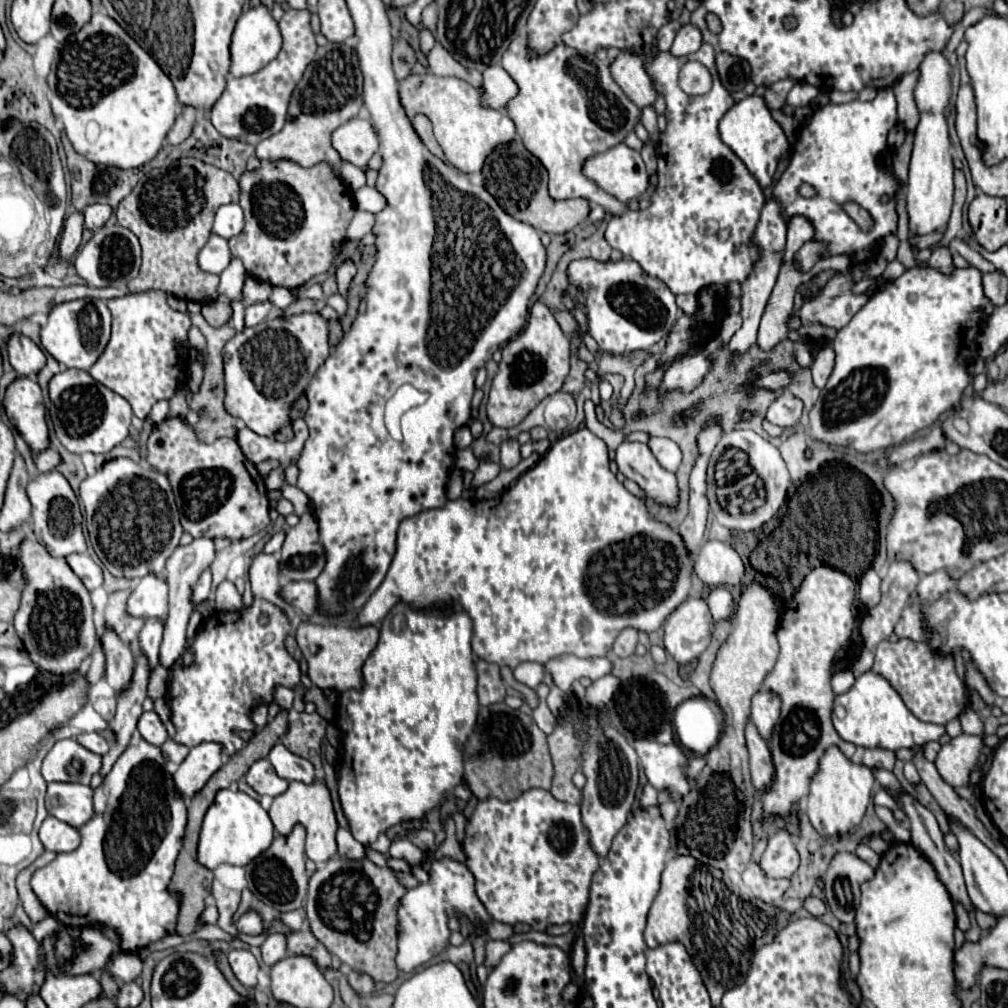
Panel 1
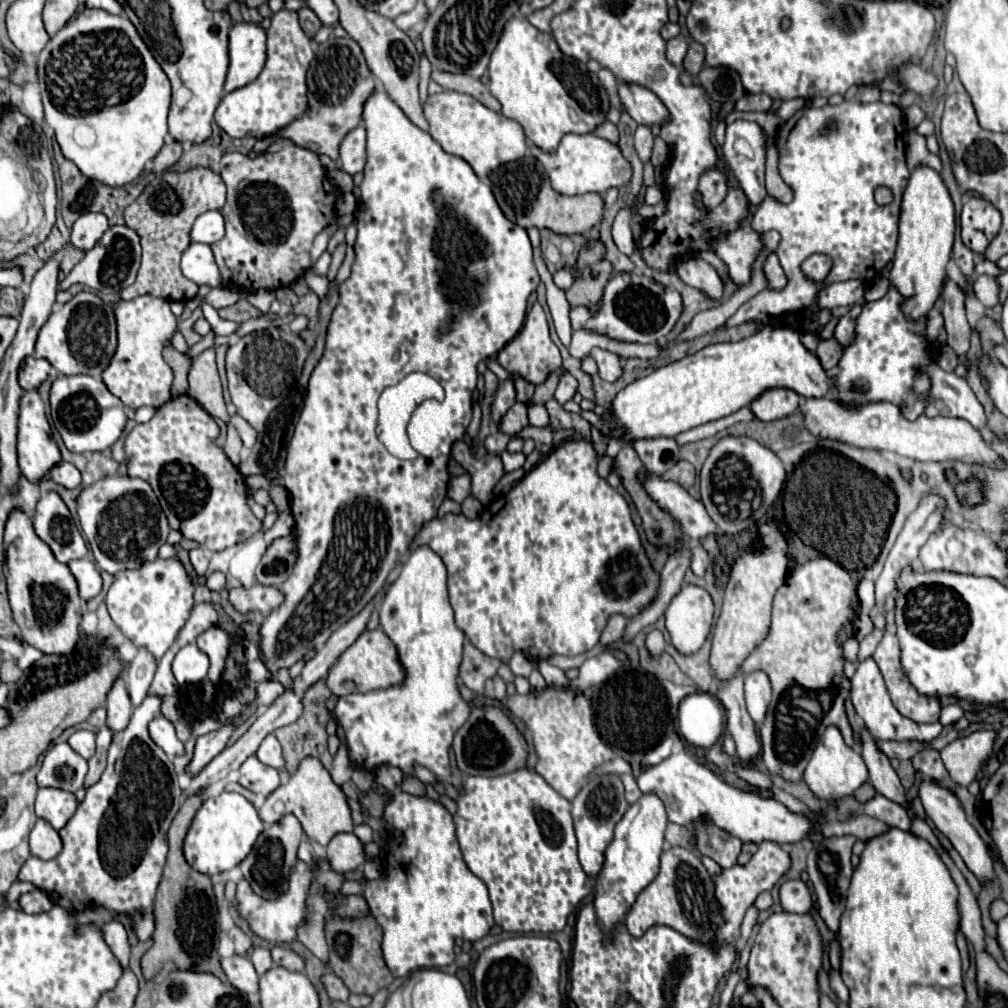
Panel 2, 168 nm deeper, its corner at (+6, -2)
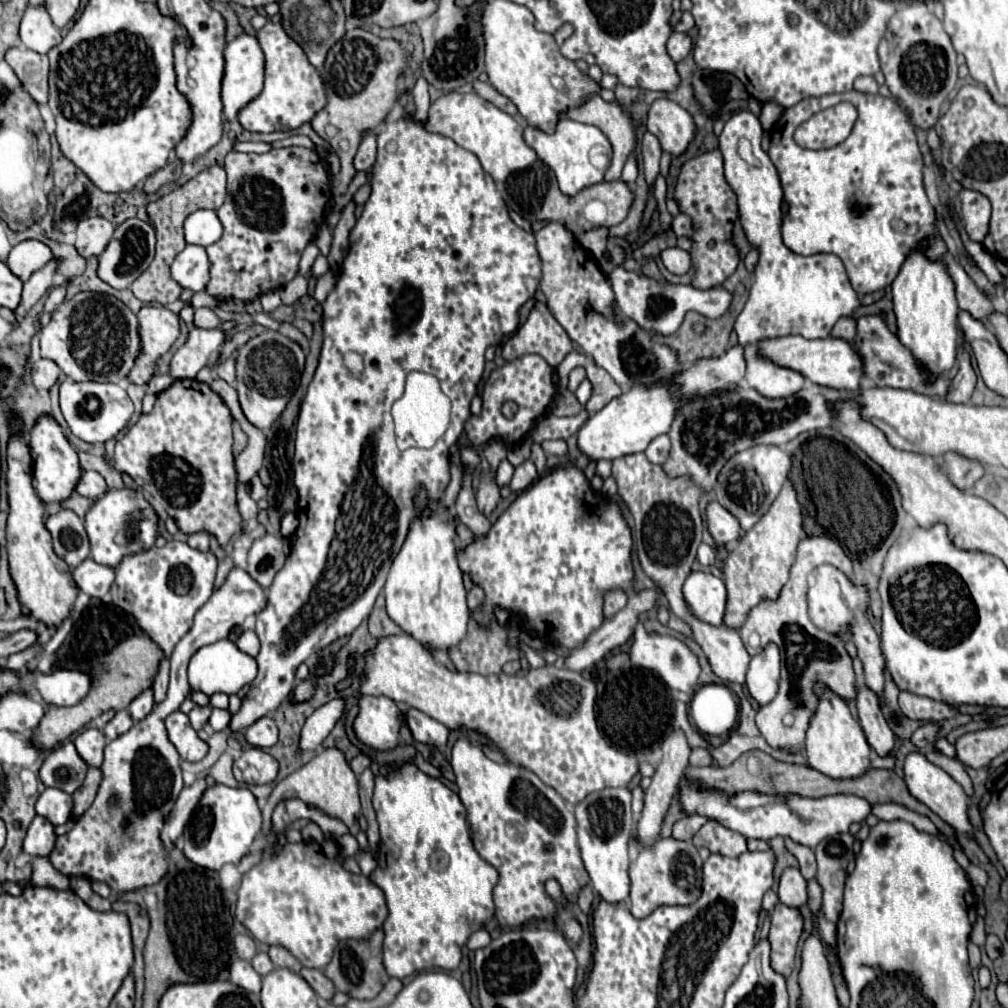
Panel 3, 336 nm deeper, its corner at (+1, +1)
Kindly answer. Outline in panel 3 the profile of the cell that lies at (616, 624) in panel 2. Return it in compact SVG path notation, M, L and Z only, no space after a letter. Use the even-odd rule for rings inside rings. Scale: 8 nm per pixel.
M621 588L609 590L609 592L605 592L605 610L603 610L603 614L605 616L613 616L621 608L625 608L625 604L627 604L625 590L621 590Z

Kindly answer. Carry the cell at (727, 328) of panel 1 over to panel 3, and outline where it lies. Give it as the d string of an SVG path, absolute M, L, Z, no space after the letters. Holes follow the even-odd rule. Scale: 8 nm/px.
M857 90L841 92L841 94L827 94L821 98L805 98L797 102L791 108L785 108L781 118L771 128L771 148L769 158L775 164L783 192L785 202L789 206L785 218L783 218L783 242L789 250L797 254L817 254L817 252L831 252L839 256L845 264L847 276L851 280L851 286L863 296L869 292L883 290L891 286L891 282L897 278L903 262L921 248L923 242L927 246L921 250L931 262L943 262L947 266L947 272L955 284L955 294L961 310L969 310L975 318L985 318L985 310L989 310L989 302L985 302L985 294L977 288L977 284L967 276L963 266L953 258L953 254L947 250L935 220L935 210L927 200L925 188L923 188L923 158L921 150L917 146L917 136L913 126L909 126L909 120L905 118L903 110L891 100L881 94L863 94ZM839 102L851 102L859 118L845 142L839 146L827 148L827 150L807 150L797 146L793 140L795 128L805 122L805 118L811 118L815 112L825 110L829 106L835 106Z

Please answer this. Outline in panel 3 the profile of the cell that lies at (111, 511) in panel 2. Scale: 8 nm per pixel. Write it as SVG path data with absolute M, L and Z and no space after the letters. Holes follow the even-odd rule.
M109 488L87 512L85 530L91 544L91 558L99 564L115 568L125 554L147 550L157 540L157 514L141 490L115 490ZM137 518L137 536L135 536Z

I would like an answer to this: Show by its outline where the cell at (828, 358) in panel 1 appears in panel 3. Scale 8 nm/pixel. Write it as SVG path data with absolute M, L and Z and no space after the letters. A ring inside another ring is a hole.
M843 316L837 320L837 324L833 326L831 336L837 338L845 338L845 340L853 340L857 334L857 320L853 316Z

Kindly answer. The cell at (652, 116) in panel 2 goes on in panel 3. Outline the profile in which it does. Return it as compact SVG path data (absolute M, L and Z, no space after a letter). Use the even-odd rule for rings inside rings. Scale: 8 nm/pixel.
M657 98L647 114L647 130L661 142L661 150L673 158L685 154L697 134L693 116L669 98Z

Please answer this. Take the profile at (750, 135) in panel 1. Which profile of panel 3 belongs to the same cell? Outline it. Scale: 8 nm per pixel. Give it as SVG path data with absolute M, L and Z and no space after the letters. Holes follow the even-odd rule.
M749 110L733 114L725 122L723 132L719 134L719 150L725 162L725 178L731 190L737 194L739 222L751 246L759 252L759 260L755 264L755 274L753 274L753 286L749 290L745 308L735 320L735 332L745 352L747 384L757 392L765 394L767 398L787 398L789 394L801 390L801 386L805 384L805 376L799 374L797 370L781 368L773 360L765 358L759 352L759 342L789 334L801 334L807 339L827 338L833 330L833 324L841 316L853 314L861 306L861 300L853 290L853 286L849 284L843 262L835 254L801 256L791 252L783 244L781 240L783 188L773 162L761 150L761 138L763 138L763 128L759 124L759 118ZM741 138L747 138L751 142L751 150L757 164L749 164L739 156ZM799 298L805 298L803 304Z

